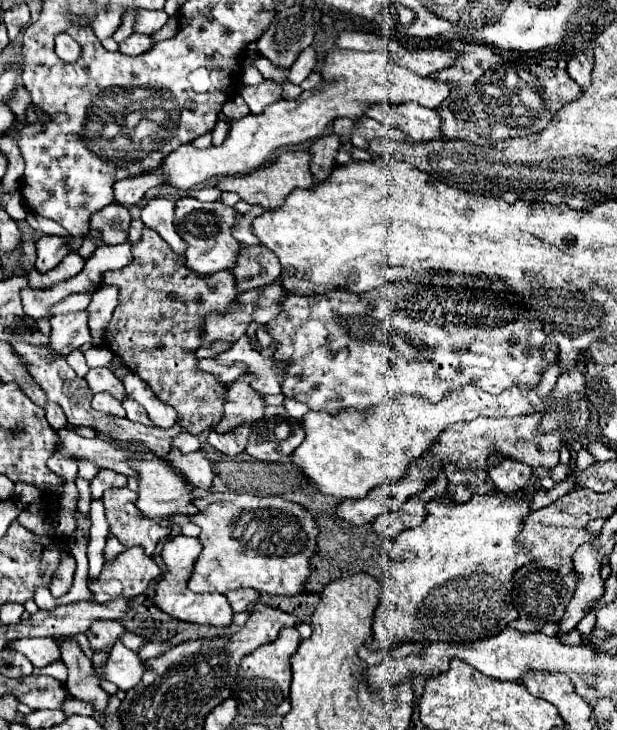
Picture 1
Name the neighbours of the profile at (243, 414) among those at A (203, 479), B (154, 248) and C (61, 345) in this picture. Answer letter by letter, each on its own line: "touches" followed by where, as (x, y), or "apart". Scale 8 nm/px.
A: apart
B: touches (223, 407)
C: apart

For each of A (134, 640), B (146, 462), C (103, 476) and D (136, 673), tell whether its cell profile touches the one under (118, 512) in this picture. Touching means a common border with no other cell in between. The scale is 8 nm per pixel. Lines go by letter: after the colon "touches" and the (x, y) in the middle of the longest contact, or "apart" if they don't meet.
A: apart
B: touches (140, 511)
C: touches (111, 488)
D: apart

